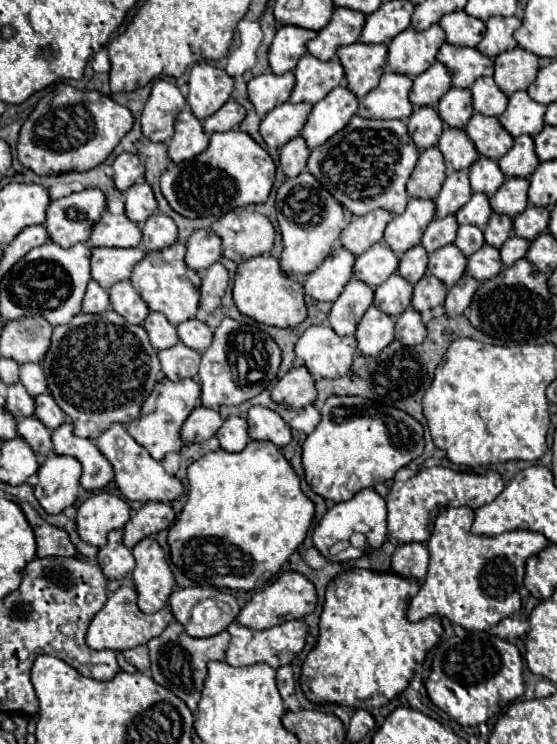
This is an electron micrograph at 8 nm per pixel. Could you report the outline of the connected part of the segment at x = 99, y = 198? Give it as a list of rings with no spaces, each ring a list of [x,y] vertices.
[[[88,188],[48,204],[46,230],[52,242],[62,248],[70,248],[78,242],[86,242],[92,226],[106,210],[106,198],[98,188]]]

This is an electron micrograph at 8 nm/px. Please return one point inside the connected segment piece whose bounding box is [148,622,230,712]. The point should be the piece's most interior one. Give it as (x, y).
(179, 661)

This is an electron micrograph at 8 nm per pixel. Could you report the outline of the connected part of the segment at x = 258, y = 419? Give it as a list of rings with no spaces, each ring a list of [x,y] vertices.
[[[252,406],[248,410],[248,434],[252,440],[268,440],[278,448],[286,446],[292,440],[290,426],[274,412],[264,406]]]

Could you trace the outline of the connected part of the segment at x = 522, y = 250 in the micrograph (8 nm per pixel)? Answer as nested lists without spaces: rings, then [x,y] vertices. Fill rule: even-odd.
[[[510,236],[508,242],[504,242],[504,246],[500,248],[500,262],[504,266],[512,266],[516,260],[520,260],[520,258],[526,256],[528,246],[530,246],[528,240],[518,238],[518,236]]]

